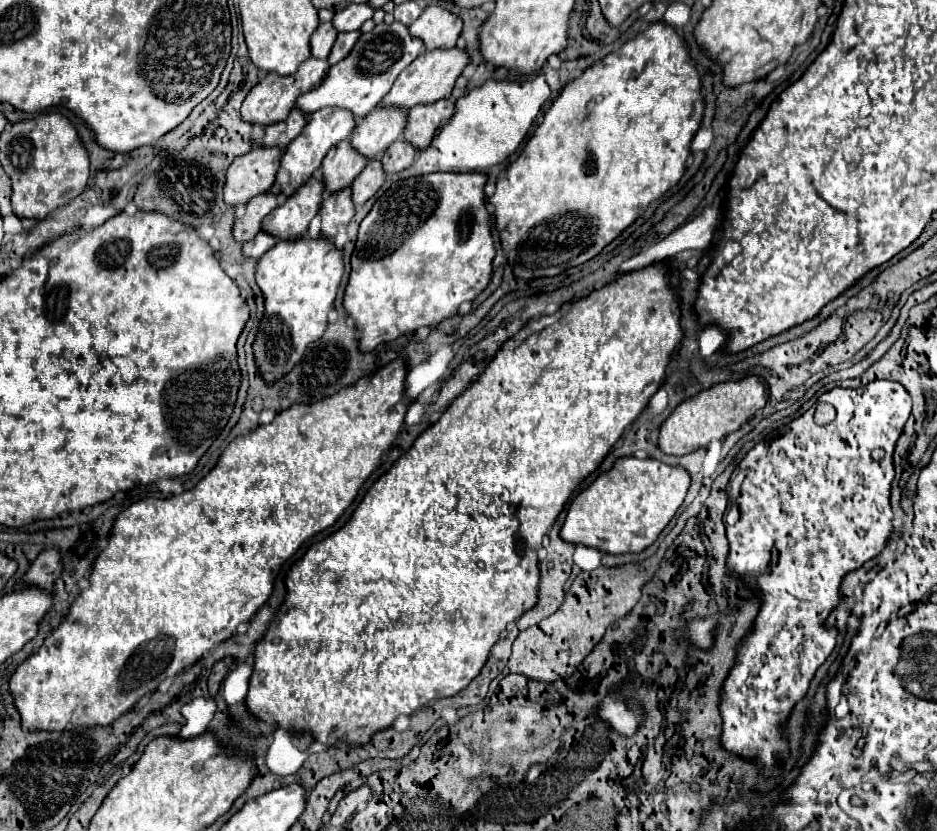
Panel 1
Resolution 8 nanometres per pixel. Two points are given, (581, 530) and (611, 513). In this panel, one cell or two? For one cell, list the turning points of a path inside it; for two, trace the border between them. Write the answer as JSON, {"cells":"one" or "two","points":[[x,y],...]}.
{"cells":"one","points":[[597,526]]}

